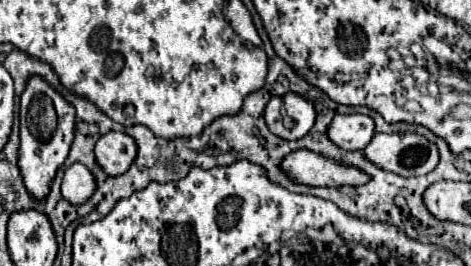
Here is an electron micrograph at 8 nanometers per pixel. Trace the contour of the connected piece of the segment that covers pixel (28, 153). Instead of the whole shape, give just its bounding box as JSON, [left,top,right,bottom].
[17,77,75,199]

